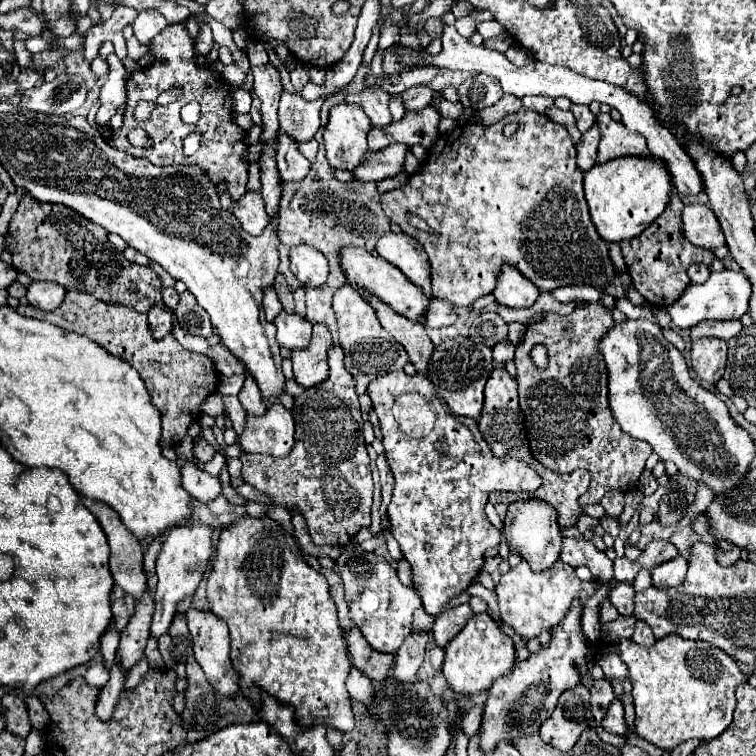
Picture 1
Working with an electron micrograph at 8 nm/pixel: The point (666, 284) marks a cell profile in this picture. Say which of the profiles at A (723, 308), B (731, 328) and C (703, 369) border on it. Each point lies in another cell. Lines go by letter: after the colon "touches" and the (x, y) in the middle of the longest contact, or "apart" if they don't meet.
A: touches (679, 297)
B: apart
C: apart

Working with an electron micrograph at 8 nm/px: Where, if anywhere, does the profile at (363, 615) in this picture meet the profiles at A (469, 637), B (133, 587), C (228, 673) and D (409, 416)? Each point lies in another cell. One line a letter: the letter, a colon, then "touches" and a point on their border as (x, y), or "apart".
A: apart
B: apart
C: apart
D: touches (418, 595)

